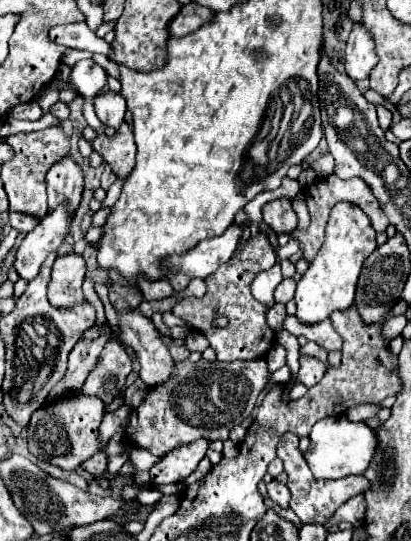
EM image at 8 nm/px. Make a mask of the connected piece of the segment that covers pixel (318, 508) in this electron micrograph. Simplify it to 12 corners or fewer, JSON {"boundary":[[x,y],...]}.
{"boundary":[[285,433],[277,457],[287,471],[289,507],[303,523],[327,523],[353,495],[363,475],[317,481]]}

